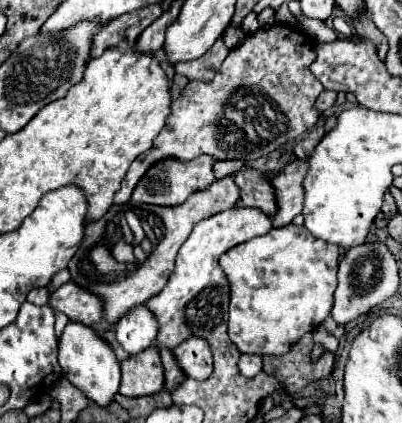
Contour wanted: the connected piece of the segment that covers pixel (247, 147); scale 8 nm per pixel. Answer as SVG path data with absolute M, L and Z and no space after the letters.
M276 24L248 34L242 44L230 50L228 58L222 62L222 68L216 72L212 82L188 82L180 96L172 100L170 118L164 124L164 130L160 130L160 134L156 136L154 148L142 154L136 162L132 162L120 192L114 196L114 204L126 204L140 178L148 172L148 166L154 166L164 158L190 162L190 158L208 154L214 160L250 162L260 156L268 156L282 144L306 134L320 116L320 112L314 108L314 100L324 90L324 86L308 70L314 58L316 54L312 50L312 38L296 28Z

